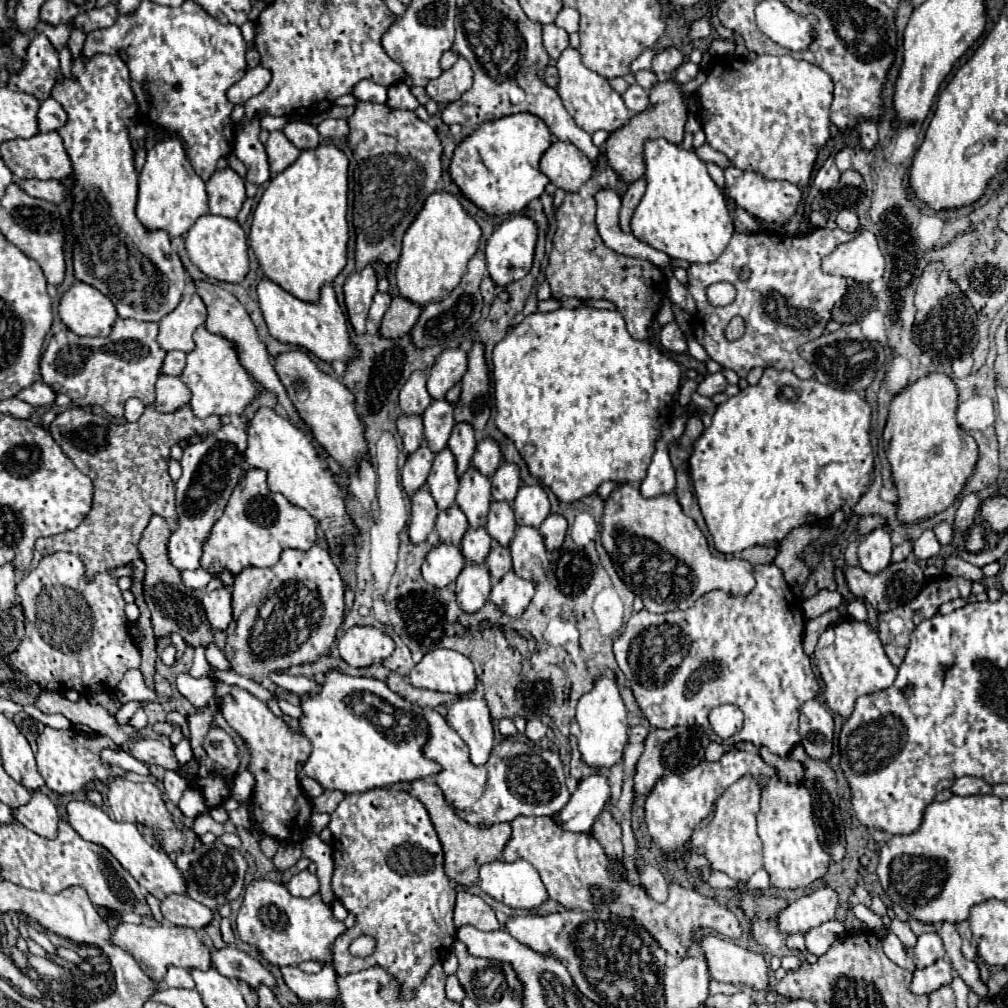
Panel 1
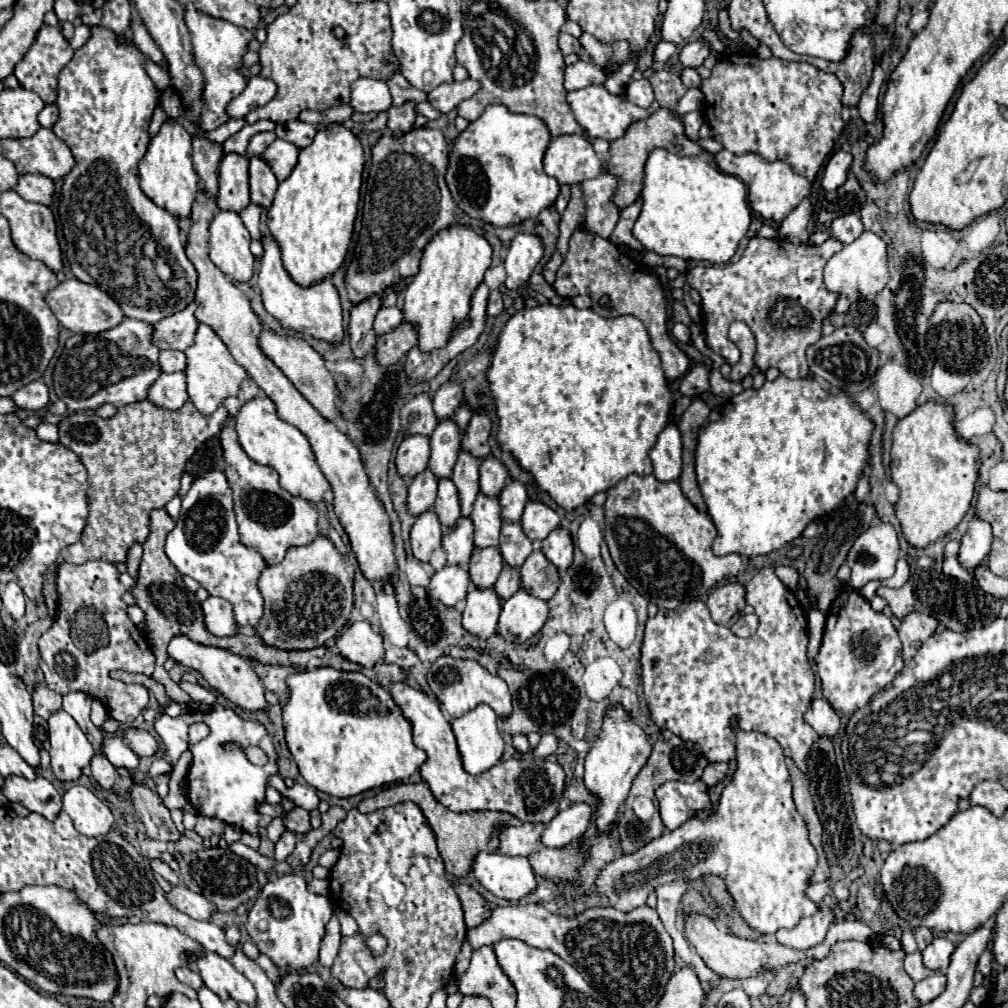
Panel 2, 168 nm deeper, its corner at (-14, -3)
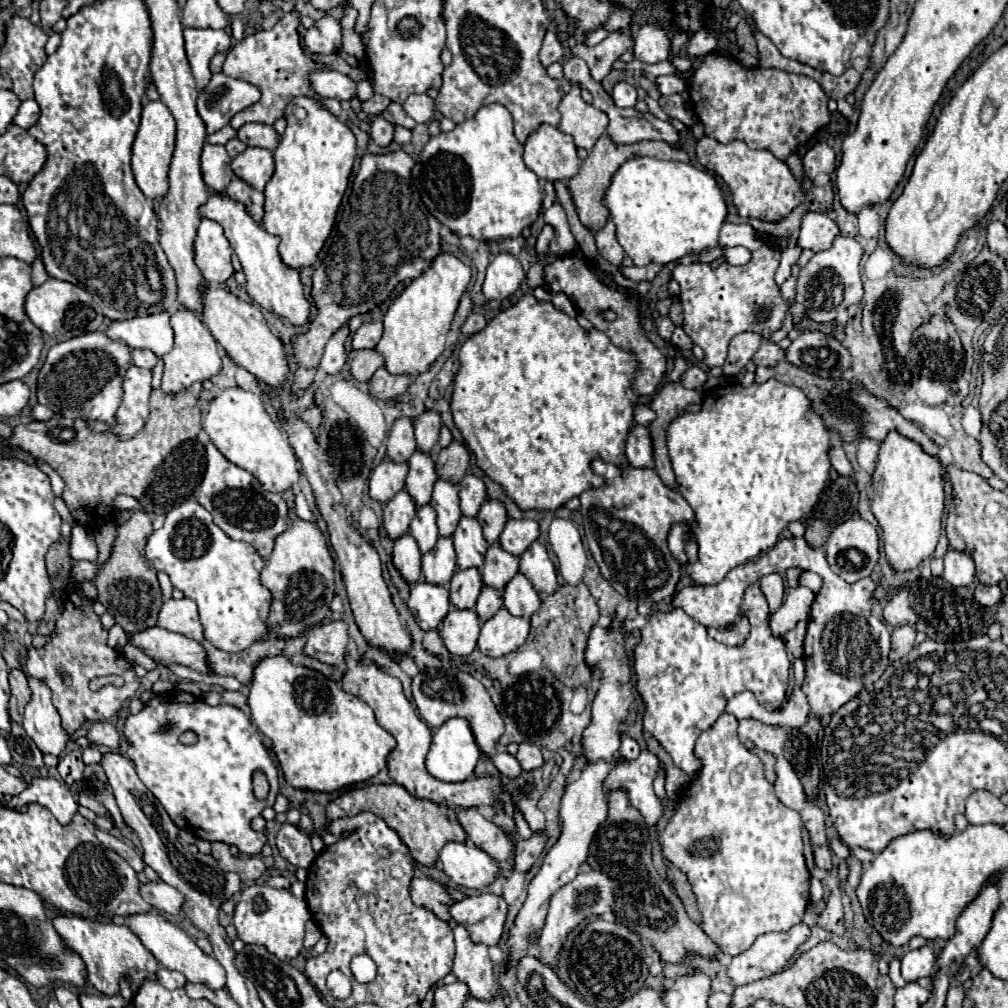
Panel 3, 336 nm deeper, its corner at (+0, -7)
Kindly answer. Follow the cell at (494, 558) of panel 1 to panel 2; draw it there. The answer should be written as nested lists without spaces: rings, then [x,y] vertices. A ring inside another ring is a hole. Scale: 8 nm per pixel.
[[[504,566],[496,584],[494,584],[494,592],[500,596],[500,600],[508,600],[508,596],[514,596],[520,588],[520,572],[518,568],[510,568]]]

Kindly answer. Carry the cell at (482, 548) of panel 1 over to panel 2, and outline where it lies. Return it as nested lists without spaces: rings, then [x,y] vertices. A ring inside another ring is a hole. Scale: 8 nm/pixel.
[[[476,548],[470,558],[470,580],[476,588],[486,590],[492,588],[500,570],[502,570],[502,554],[498,548]]]

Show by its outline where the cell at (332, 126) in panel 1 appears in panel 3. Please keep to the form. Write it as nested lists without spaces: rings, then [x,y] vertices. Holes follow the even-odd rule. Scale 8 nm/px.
[[[376,116],[370,124],[370,138],[378,146],[388,146],[394,138],[394,126],[388,120],[384,120],[382,116]]]

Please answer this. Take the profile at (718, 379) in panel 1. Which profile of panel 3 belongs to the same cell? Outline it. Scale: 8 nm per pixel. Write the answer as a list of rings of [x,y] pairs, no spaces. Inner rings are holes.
[[[742,332],[742,334],[734,336],[730,340],[728,358],[722,368],[724,376],[736,376],[740,370],[744,370],[744,366],[754,356],[754,352],[760,348],[760,344],[762,344],[762,338],[754,332]]]

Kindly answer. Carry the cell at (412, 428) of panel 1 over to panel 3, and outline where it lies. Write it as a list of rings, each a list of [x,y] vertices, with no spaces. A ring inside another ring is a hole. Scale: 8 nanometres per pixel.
[[[384,458],[370,476],[370,496],[378,502],[388,502],[396,492],[404,490],[408,476],[408,464],[406,462],[394,462],[390,458]]]

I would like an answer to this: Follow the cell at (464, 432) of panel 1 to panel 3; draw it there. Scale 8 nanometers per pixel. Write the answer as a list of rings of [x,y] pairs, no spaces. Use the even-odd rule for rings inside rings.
[[[438,480],[434,484],[434,494],[432,494],[430,504],[438,512],[440,536],[452,536],[454,528],[458,526],[458,520],[462,516],[460,500],[458,500],[458,486],[448,480]]]

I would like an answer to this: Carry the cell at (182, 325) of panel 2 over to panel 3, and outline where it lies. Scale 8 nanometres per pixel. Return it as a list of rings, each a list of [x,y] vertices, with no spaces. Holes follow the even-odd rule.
[[[168,312],[110,322],[106,334],[130,348],[148,348],[160,360],[174,348],[174,330],[170,326]]]

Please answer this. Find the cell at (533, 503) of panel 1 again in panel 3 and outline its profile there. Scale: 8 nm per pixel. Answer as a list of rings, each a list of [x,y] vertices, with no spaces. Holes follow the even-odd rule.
[[[510,518],[500,534],[500,544],[506,548],[510,554],[520,556],[536,538],[540,536],[540,526],[534,520],[514,520]]]

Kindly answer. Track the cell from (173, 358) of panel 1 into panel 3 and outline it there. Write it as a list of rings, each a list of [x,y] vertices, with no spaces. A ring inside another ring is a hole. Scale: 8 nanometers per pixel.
[[[132,350],[132,362],[140,368],[150,368],[152,370],[156,366],[158,358],[150,350]]]

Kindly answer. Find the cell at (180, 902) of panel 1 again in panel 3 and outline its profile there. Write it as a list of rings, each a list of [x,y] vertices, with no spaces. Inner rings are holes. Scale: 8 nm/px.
[[[162,880],[142,884],[140,894],[152,908],[156,908],[158,912],[164,912],[168,916],[178,916],[182,910],[182,904],[184,904],[184,896]]]

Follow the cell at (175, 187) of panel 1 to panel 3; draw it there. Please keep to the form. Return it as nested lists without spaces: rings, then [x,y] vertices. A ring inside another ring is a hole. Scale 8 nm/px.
[[[160,100],[146,102],[142,108],[142,122],[138,126],[138,134],[132,146],[132,172],[138,188],[150,200],[164,198],[168,192],[168,166],[174,152],[174,140],[176,140],[176,122],[170,110]]]

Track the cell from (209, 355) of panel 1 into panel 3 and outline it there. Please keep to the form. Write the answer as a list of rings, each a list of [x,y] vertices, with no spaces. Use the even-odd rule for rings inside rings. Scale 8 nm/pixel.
[[[178,306],[178,310],[170,318],[170,324],[174,328],[174,350],[164,356],[162,390],[166,394],[176,396],[182,390],[188,390],[194,382],[204,382],[220,374],[222,358],[218,356],[218,342],[214,340],[210,330],[202,324],[202,320],[190,310],[184,310],[182,306]]]

